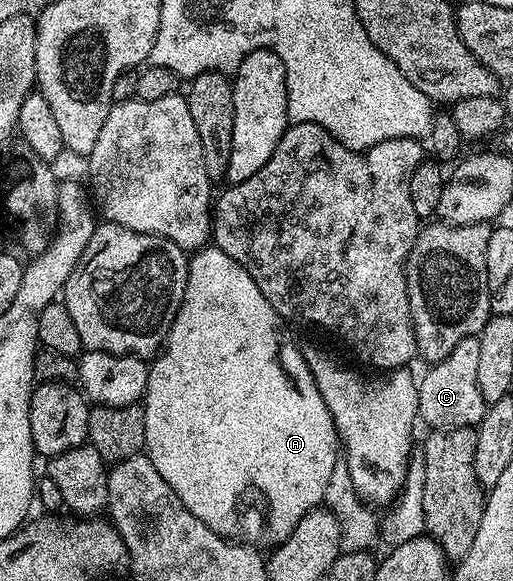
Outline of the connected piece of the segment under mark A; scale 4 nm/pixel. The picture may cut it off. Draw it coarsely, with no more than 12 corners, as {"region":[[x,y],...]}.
{"region":[[213,244],[148,366],[144,453],[222,538],[277,548],[338,430]]}

